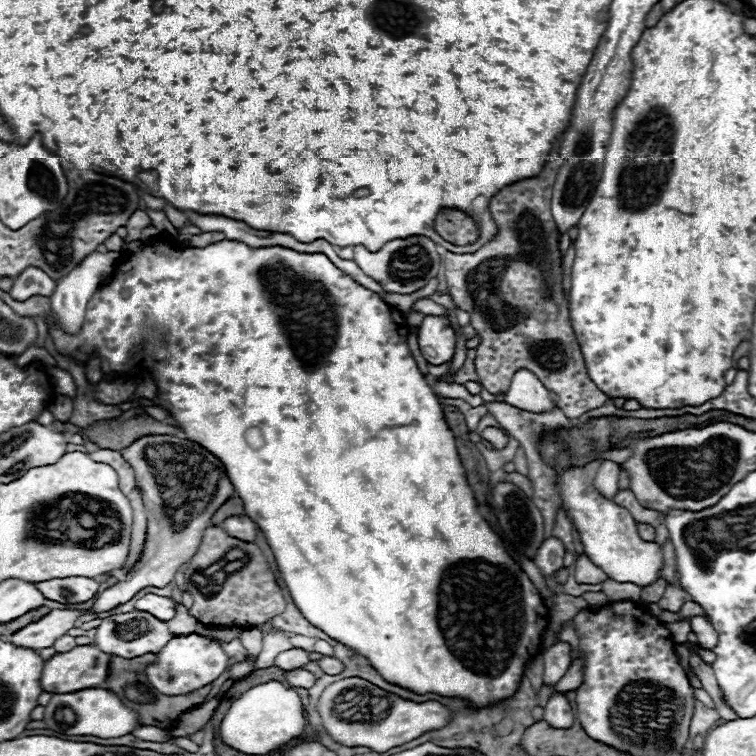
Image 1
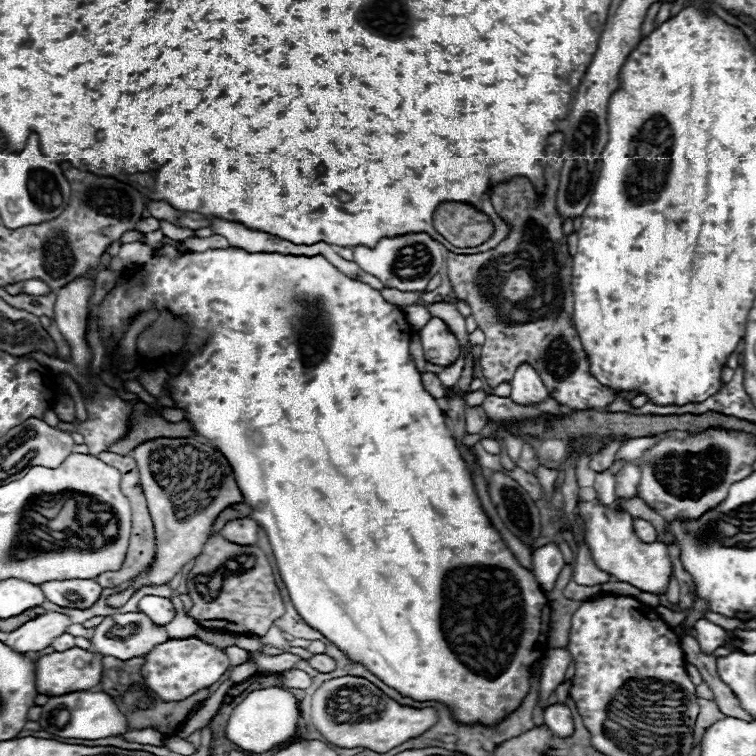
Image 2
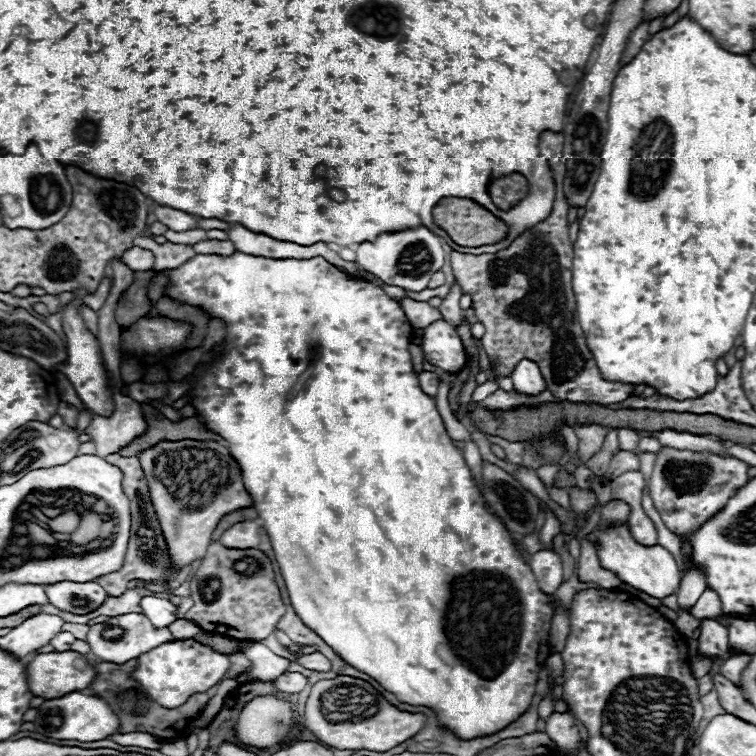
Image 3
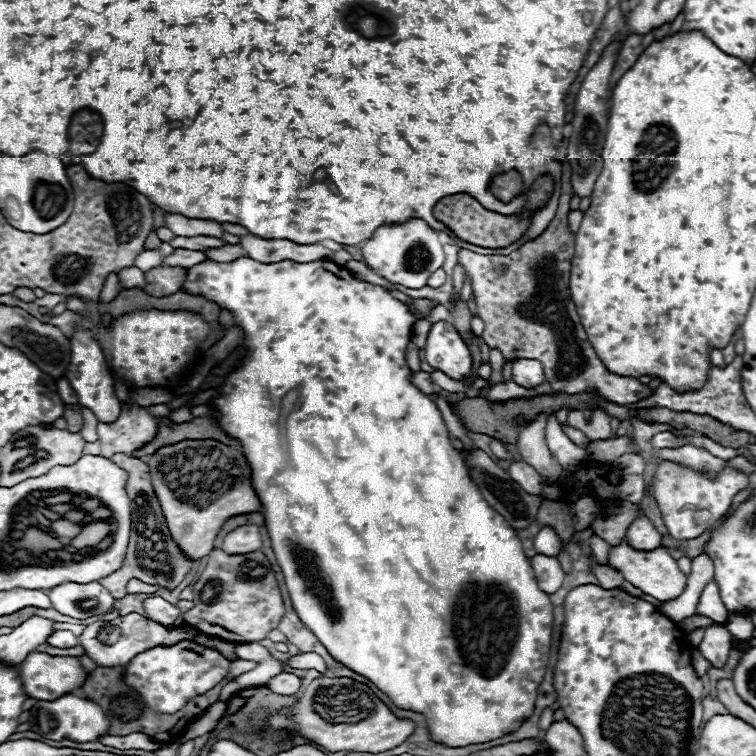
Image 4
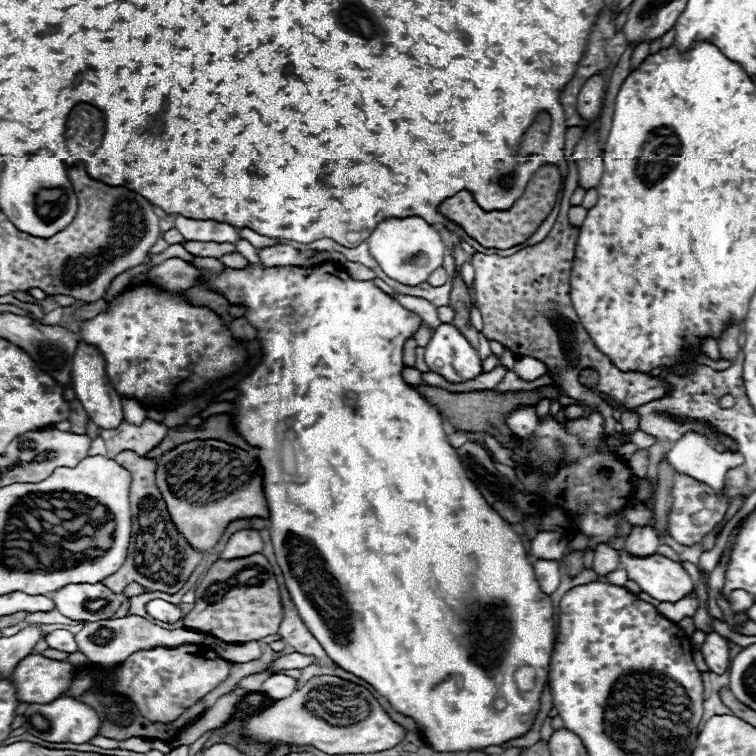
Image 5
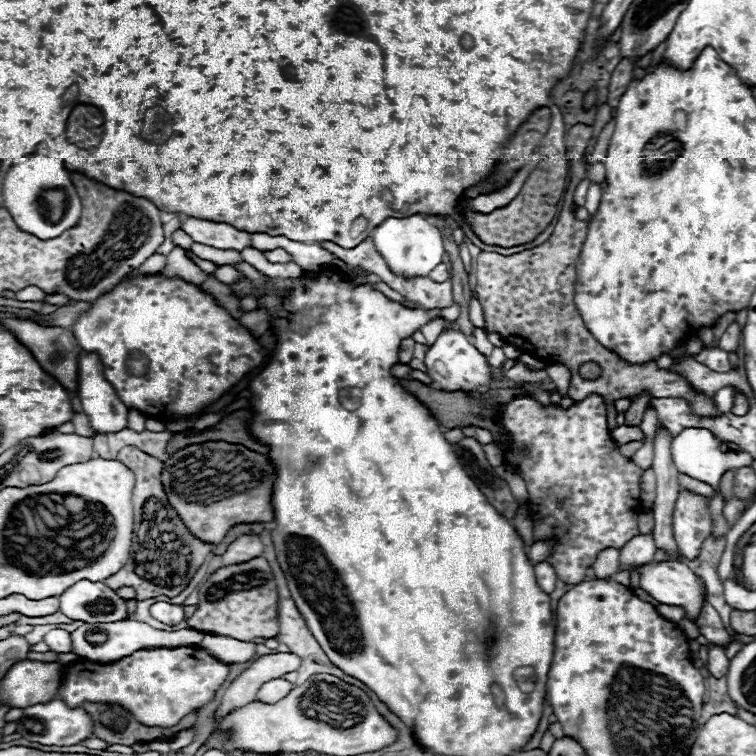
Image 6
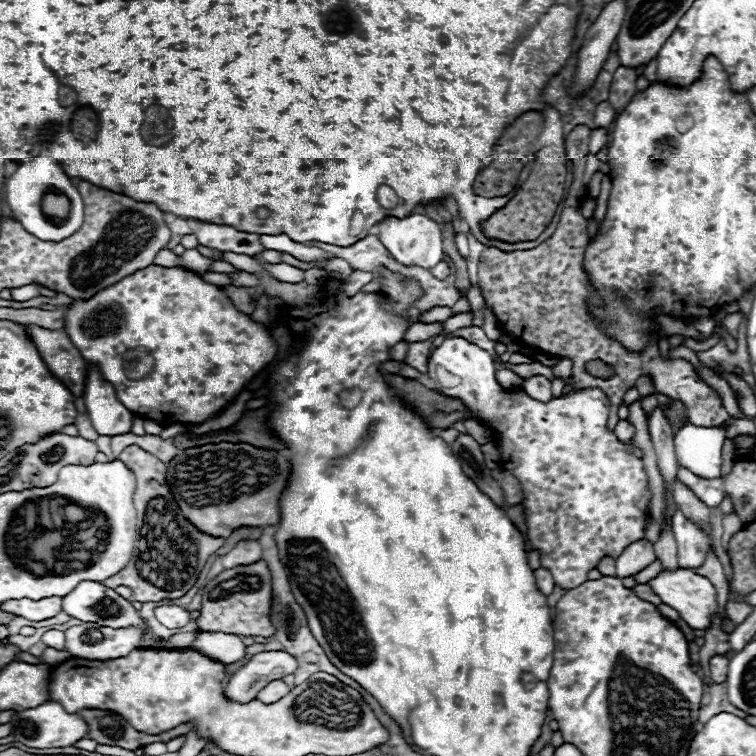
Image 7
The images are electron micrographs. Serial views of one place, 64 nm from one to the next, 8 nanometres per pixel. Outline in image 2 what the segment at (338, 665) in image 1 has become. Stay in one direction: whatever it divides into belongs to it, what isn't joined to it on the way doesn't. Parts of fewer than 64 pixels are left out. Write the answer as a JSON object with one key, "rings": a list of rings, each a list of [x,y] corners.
{"rings":[[[314,654],[308,662],[310,662],[310,666],[316,668],[318,672],[332,672],[332,670],[336,668],[336,662],[334,662],[330,656],[326,656],[326,654]]]}

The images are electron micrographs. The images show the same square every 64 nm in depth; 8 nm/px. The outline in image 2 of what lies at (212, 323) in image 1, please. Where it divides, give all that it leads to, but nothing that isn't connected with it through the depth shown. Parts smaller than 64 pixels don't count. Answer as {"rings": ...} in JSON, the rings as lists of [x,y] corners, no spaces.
{"rings":[[[228,248],[188,252],[176,262],[170,262],[168,258],[152,258],[142,266],[142,270],[148,272],[146,284],[132,286],[126,282],[116,286],[98,308],[90,310],[90,314],[96,316],[100,334],[114,332],[118,340],[128,330],[126,320],[132,314],[148,310],[150,306],[166,306],[174,314],[186,316],[186,320],[192,324],[194,332],[190,334],[184,350],[192,352],[194,356],[188,360],[184,372],[170,378],[166,384],[172,390],[176,406],[186,410],[186,420],[192,422],[194,432],[210,440],[214,446],[220,446],[228,462],[232,462],[236,482],[240,482],[240,490],[244,490],[244,500],[254,510],[252,518],[256,518],[256,522],[260,522],[260,526],[266,530],[280,576],[288,588],[296,612],[304,618],[304,622],[338,646],[352,662],[360,662],[386,686],[418,702],[440,702],[462,724],[496,726],[508,714],[512,714],[530,692],[534,664],[542,660],[548,650],[550,602],[540,590],[534,574],[516,560],[500,532],[492,526],[490,518],[482,510],[478,494],[474,492],[468,464],[456,448],[436,398],[424,390],[420,372],[416,370],[408,352],[412,328],[404,312],[396,304],[386,302],[380,290],[342,274],[324,256],[250,254],[242,248]]]}

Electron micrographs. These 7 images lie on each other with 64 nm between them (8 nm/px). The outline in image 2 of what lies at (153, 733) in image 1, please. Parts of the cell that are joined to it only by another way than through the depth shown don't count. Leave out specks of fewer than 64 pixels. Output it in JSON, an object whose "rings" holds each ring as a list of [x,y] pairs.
{"rings":[[[130,730],[124,736],[120,736],[128,742],[138,742],[138,744],[150,744],[150,746],[164,746],[166,738],[156,732],[156,730]]]}

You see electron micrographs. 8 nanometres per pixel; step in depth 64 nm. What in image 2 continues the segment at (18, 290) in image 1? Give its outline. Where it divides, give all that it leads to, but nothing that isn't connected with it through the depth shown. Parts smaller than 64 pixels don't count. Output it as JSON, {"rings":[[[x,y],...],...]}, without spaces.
{"rings":[[[32,280],[32,282],[24,282],[24,294],[32,294],[32,296],[44,296],[48,294],[48,286],[40,280]]]}

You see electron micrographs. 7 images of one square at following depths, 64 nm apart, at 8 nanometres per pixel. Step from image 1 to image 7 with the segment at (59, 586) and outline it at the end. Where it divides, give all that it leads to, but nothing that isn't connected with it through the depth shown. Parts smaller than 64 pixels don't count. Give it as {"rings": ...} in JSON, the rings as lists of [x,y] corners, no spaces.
{"rings":[[[80,582],[76,586],[76,590],[72,590],[72,594],[66,594],[62,598],[62,610],[72,616],[72,618],[78,618],[82,622],[96,622],[100,626],[108,626],[108,628],[128,628],[128,626],[138,626],[142,630],[146,630],[140,638],[140,646],[142,648],[152,648],[152,650],[174,650],[172,646],[166,646],[166,644],[158,644],[160,636],[154,634],[154,630],[142,620],[142,616],[138,614],[138,610],[132,606],[130,600],[122,598],[120,594],[116,594],[112,588],[106,588],[102,586],[100,582]]]}

